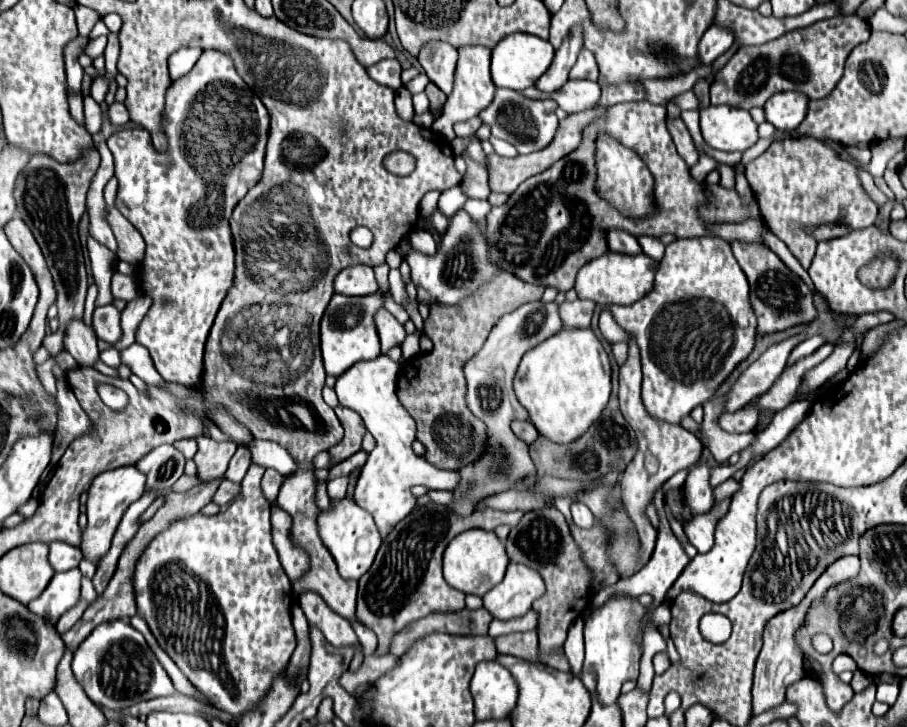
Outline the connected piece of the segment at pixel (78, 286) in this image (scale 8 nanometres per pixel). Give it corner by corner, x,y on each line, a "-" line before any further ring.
97,150
85,152
85,160
77,160
77,164
61,164
51,156
31,156
29,164
19,172
15,184
15,200
17,212
25,224
29,224
35,240
39,242
47,266
53,274
53,282
57,288
57,308
59,308
59,330
43,340
43,346
51,356
63,350
63,330
71,318
83,316
83,302
87,292
87,272
83,250
79,242
79,220
85,212
85,194
89,182
99,166

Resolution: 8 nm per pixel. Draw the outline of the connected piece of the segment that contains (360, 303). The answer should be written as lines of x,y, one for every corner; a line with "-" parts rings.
333,294
325,316
321,318
321,356
327,376
341,376
345,368
357,364
357,360
373,360
381,354
379,336
373,324
373,314
383,306
383,296
343,296

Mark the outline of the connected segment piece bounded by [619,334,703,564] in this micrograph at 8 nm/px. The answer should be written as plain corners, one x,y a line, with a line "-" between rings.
629,334
629,356
625,364
619,368
619,408
621,414
625,416
627,424
633,428
637,436
637,452
631,460
631,464
623,470
621,474
621,500
625,500
625,508
631,516
631,520
637,526
637,532
641,536
641,550
639,550
639,560
645,564
655,548
655,538
657,530
651,526
651,522
645,516
645,508
649,506
653,492
663,486
675,472
687,470
689,466
695,466
703,454
703,444
685,428
665,424
659,420
653,420
647,410
641,404
641,362
639,362
639,348
633,336

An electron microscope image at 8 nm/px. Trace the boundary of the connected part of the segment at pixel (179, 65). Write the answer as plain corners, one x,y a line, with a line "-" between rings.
183,48
183,50
173,52
173,56
169,56
169,62
167,62
169,64
169,76
173,80
185,76
195,66
201,52
203,50
199,50
199,48

